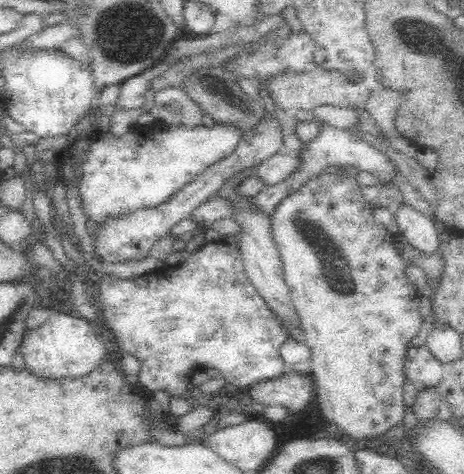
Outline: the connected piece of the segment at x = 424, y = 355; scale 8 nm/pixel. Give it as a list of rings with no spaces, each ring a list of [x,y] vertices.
[[[411,345],[404,366],[407,378],[419,389],[437,387],[447,370],[447,366],[425,345],[418,347]]]

